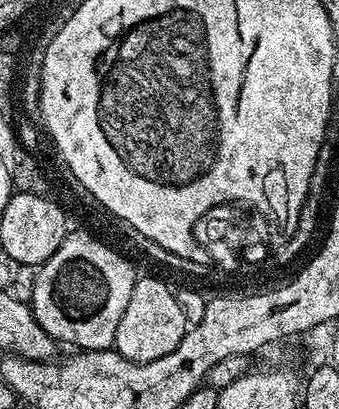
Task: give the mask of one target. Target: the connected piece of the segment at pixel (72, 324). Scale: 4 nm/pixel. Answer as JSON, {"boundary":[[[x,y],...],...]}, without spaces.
{"boundary":[[[69,231],[62,246],[54,250],[54,254],[42,265],[39,265],[36,281],[32,284],[32,300],[30,307],[38,326],[46,330],[46,334],[61,345],[73,344],[76,350],[103,352],[111,349],[116,342],[118,322],[122,322],[122,313],[130,302],[130,290],[134,290],[138,279],[138,271],[131,264],[129,257],[111,248],[99,236],[91,231]]]}

